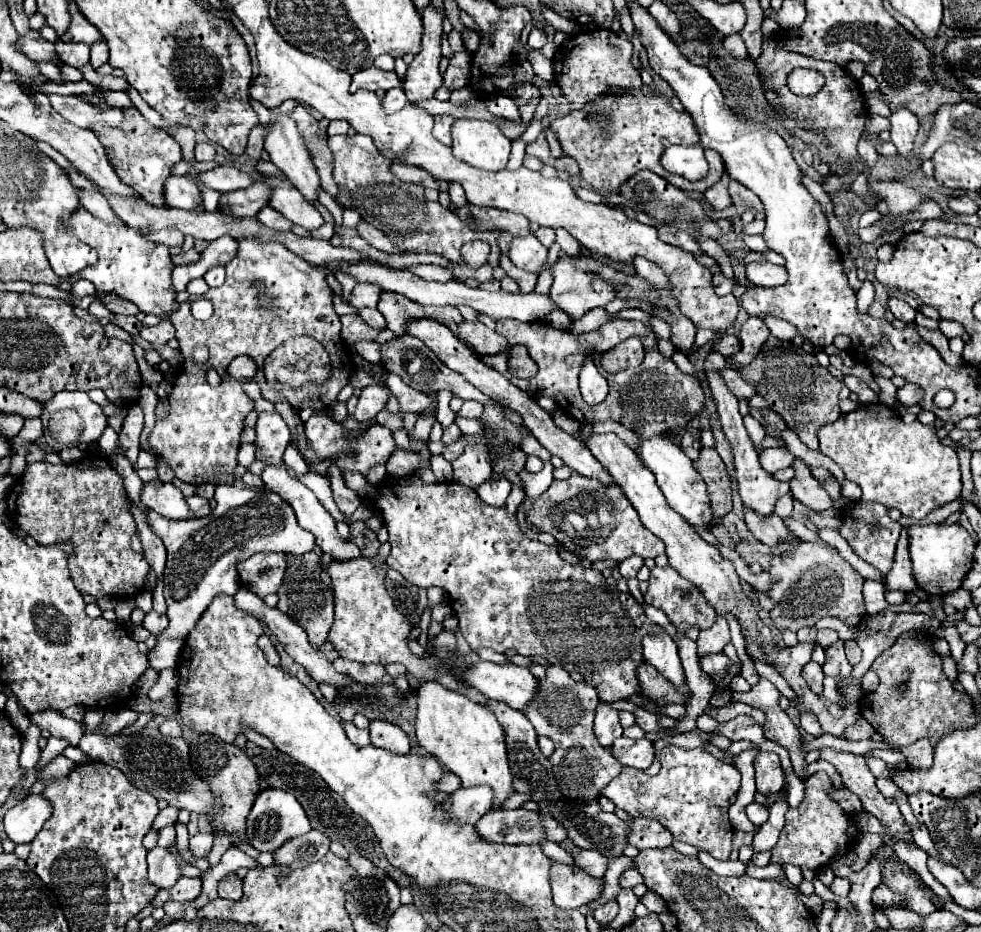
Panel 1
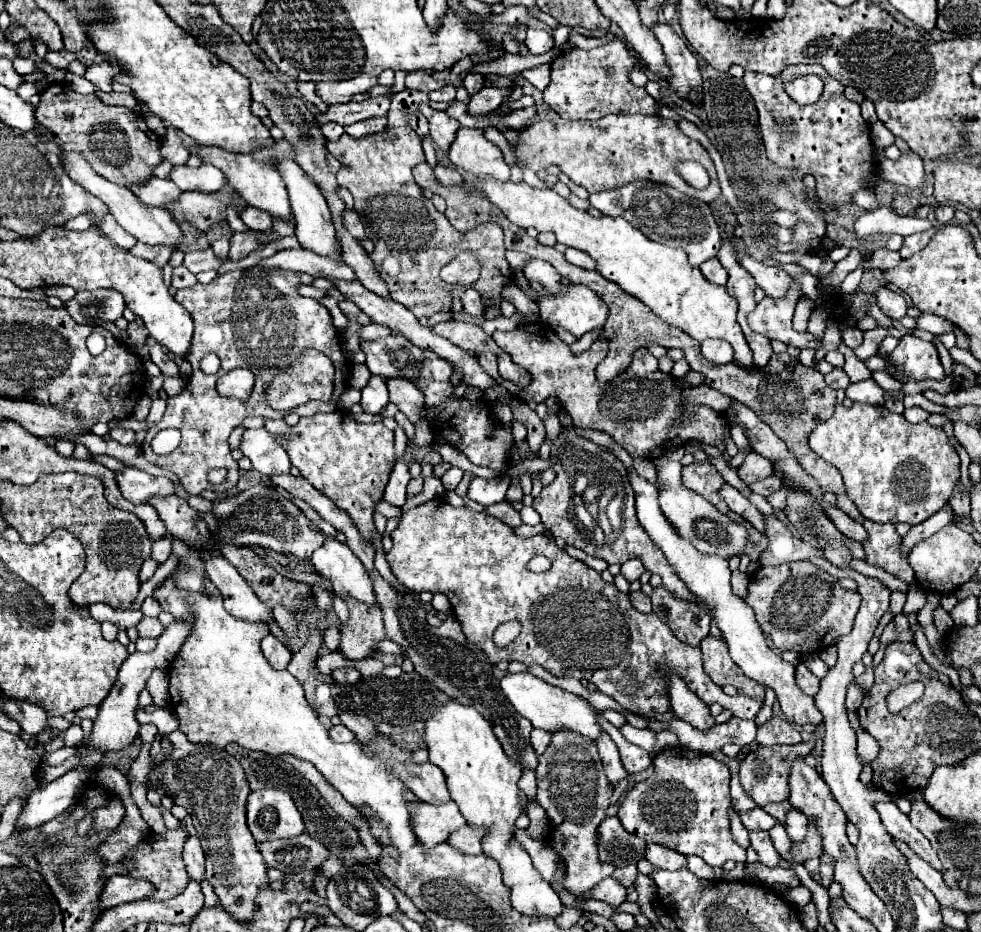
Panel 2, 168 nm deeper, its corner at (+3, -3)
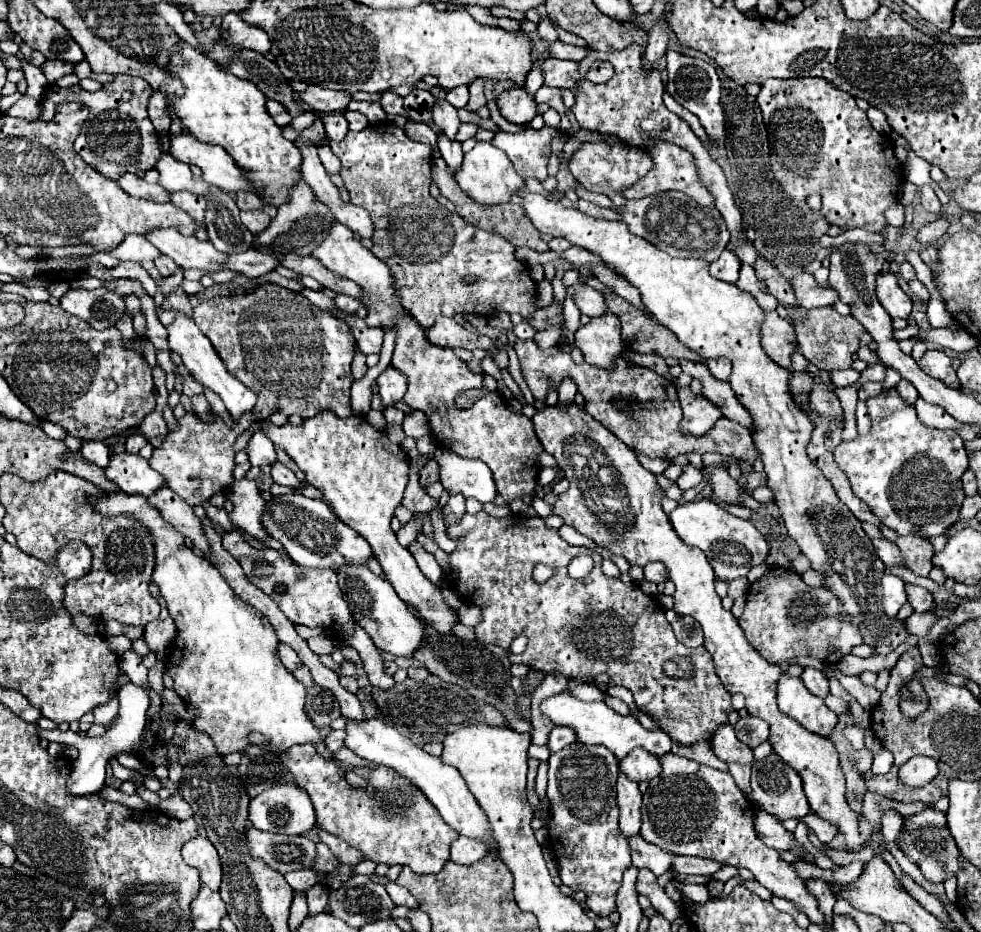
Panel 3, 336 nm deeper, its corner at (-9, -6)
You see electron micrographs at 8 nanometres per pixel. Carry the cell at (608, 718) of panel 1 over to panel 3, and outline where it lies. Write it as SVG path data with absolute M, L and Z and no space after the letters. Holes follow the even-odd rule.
M624 773L618 777L618 807L620 807L620 831L628 839L640 833L640 807L642 795L638 783L626 779Z

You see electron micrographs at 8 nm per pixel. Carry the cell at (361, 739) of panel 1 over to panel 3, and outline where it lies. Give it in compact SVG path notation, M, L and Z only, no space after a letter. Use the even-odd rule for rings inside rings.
M330 731L326 737L324 737L324 745L328 747L328 751L336 753L340 747L344 747L344 731Z

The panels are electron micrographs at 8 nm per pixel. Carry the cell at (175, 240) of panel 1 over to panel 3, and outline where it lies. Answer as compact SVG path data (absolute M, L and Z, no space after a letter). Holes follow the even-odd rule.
M162 255L162 257L158 257L154 263L156 263L156 269L160 271L160 275L162 275L162 277L168 277L168 275L172 275L172 273L176 271L176 263L174 263L172 259L164 257L164 255Z

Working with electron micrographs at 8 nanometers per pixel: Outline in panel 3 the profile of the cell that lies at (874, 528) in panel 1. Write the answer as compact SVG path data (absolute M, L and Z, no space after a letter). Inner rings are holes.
M908 535L908 537L898 537L896 545L900 547L906 565L922 577L928 577L930 573L930 565L932 565L932 557L934 557L934 549L932 543L924 537L918 535Z

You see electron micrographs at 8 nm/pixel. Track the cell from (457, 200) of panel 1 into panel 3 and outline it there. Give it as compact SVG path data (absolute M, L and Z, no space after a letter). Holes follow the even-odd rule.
M438 135L438 149L440 149L444 161L448 163L448 167L450 167L452 171L458 171L460 165L462 165L462 155L464 155L460 143L448 139L446 135Z

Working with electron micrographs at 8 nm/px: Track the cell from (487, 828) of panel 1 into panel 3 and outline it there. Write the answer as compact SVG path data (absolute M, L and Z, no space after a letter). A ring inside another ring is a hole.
M458 837L450 845L450 861L456 865L472 865L486 855L486 845L468 837Z

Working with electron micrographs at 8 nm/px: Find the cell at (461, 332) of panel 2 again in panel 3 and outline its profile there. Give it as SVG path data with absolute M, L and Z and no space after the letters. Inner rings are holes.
M438 317L436 323L426 331L426 339L438 347L460 347L460 349L484 349L488 353L496 351L496 343L486 335L476 335L466 331L452 317Z

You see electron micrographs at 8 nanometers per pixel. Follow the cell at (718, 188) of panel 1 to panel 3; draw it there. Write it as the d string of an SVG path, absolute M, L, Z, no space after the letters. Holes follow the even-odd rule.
M810 273L796 275L790 281L790 285L792 285L794 293L796 293L796 299L806 309L812 309L812 307L834 307L834 303L838 301L838 295L836 295L836 291L832 291L830 283L820 285L814 279L814 275L810 275Z

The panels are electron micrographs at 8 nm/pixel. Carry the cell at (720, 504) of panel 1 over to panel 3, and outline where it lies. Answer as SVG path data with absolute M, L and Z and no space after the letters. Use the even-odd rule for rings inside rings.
M686 465L686 467L682 469L682 475L676 479L676 485L678 485L682 491L686 491L686 489L696 487L700 481L702 481L700 469L696 469L696 467L692 467L692 465Z

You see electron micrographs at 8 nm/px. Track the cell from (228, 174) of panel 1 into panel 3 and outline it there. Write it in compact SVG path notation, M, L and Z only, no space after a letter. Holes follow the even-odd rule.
M164 153L160 159L158 159L158 163L156 163L156 167L154 169L158 169L158 173L160 173L160 179L158 179L158 183L166 189L166 191L190 191L190 193L194 193L194 195L204 195L204 193L208 193L208 189L210 189L210 185L208 183L204 183L204 181L194 181L192 179L192 173L190 173L190 167L188 165L184 165L184 163L180 163L180 161L176 161L172 155L168 155L168 153Z

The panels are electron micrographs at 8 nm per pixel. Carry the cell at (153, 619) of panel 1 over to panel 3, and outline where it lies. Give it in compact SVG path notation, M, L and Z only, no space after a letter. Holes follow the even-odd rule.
M170 617L156 619L156 621L148 623L148 625L144 625L142 639L146 641L146 645L148 645L148 649L152 653L158 653L158 651L166 649L172 643L174 637L176 637L176 625L174 625L174 621Z

